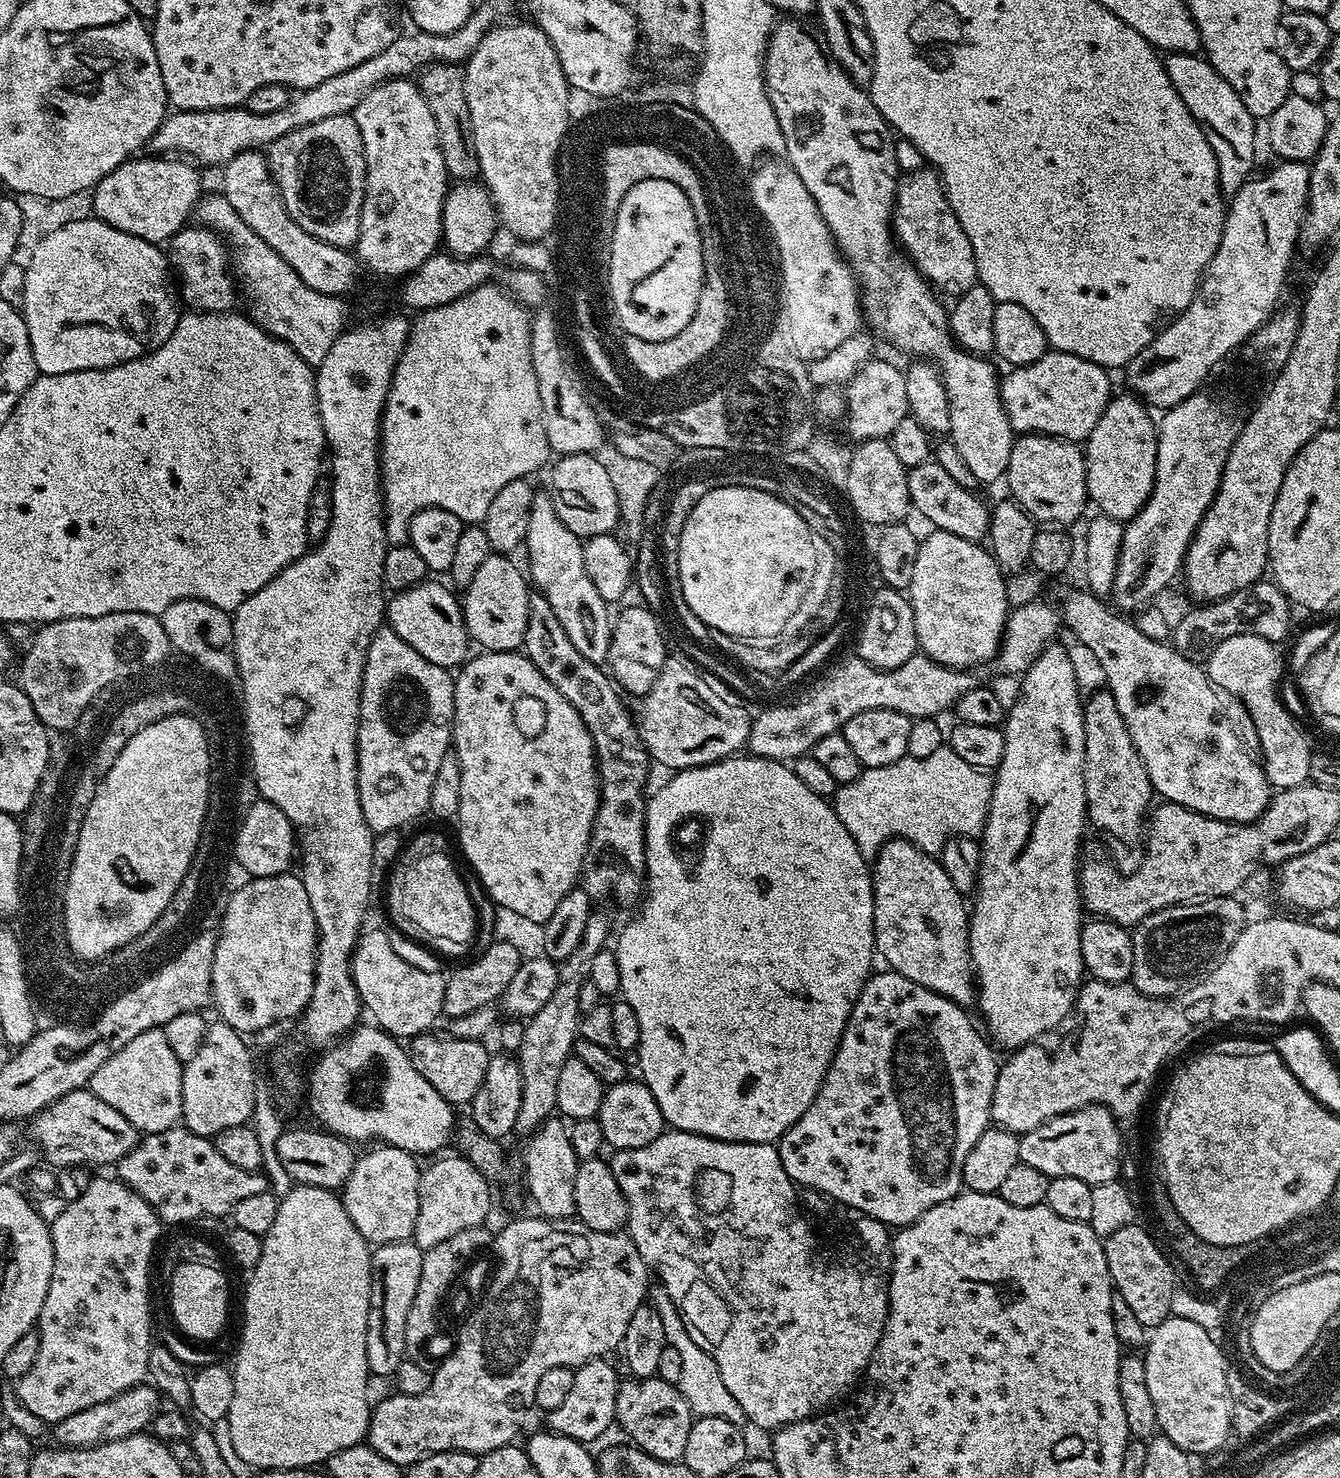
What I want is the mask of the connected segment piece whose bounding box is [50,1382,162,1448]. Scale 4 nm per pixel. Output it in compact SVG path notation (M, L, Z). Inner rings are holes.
M148 1382L135 1384L130 1390L98 1406L78 1410L78 1414L70 1414L70 1418L62 1418L57 1424L51 1425L50 1436L56 1439L53 1441L57 1445L65 1448L91 1448L93 1444L103 1444L143 1433L161 1411L162 1397L159 1390Z

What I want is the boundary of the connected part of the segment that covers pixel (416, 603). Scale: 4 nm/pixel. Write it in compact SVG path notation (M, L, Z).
M425 582L405 592L397 592L387 601L386 624L396 631L404 644L409 644L421 660L434 662L437 668L456 670L469 659L470 637L464 624L464 610L451 587Z

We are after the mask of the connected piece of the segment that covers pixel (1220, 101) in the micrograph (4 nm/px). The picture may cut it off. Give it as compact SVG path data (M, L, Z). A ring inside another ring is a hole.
M1169 52L1163 61L1174 90L1178 90L1178 98L1186 102L1186 110L1190 110L1202 134L1206 134L1210 150L1214 150L1221 189L1240 188L1253 175L1252 167L1256 164L1257 117L1252 116L1246 106L1242 106L1242 98L1238 98L1234 86L1230 86L1230 82L1226 82L1226 78L1222 78L1222 74L1218 74L1218 70L1214 70L1214 66L1203 55Z

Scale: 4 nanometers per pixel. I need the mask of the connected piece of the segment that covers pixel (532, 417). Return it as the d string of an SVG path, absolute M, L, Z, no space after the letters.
M496 282L483 284L446 306L427 308L415 317L416 321L414 319L411 321L408 341L392 375L392 385L384 403L384 416L380 420L380 475L384 489L384 529L393 545L407 541L414 514L427 508L450 510L450 514L463 520L465 525L479 525L486 518L486 510L490 510L490 502L494 502L494 497L498 495L498 490L502 490L502 486L531 477L531 472L538 471L544 463L547 465L548 456L553 455L552 447L548 445L546 438L546 426L542 422L542 398L538 398L538 378L534 378L530 346L532 322L525 305L509 295L501 285L500 288Z

